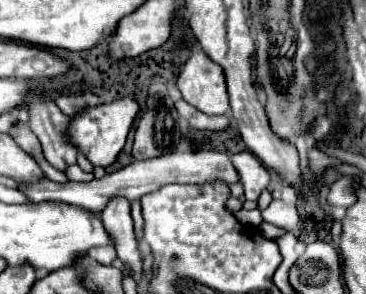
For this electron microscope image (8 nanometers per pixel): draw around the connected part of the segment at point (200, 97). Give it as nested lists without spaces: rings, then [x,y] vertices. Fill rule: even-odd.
[[[201,50],[193,52],[191,58],[183,64],[177,76],[177,86],[185,102],[195,106],[197,110],[209,116],[229,114],[231,106],[225,74],[221,66],[211,62],[211,58],[207,58],[207,54],[203,54]]]

